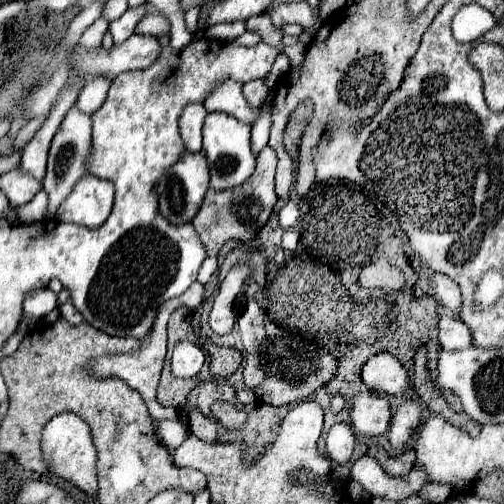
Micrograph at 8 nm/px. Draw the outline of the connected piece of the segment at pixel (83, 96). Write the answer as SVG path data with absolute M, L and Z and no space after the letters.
M92 77L90 81L84 83L84 89L80 89L78 99L76 99L76 107L80 111L92 115L104 103L106 93L108 93L108 87L110 87L110 79Z

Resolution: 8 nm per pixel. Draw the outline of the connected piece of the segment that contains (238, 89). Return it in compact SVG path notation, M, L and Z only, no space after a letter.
M224 81L218 89L214 89L208 99L204 101L206 111L222 111L228 113L248 125L252 125L260 117L260 107L252 109L244 95L242 95L242 85L236 81Z

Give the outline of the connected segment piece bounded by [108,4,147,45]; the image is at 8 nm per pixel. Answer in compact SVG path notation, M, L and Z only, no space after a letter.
M142 4L137 8L128 8L119 19L110 22L108 31L113 37L114 44L120 45L128 39L134 33L136 25L146 13L147 5Z

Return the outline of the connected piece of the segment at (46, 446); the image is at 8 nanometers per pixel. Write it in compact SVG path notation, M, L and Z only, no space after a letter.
M60 413L54 419L50 419L46 423L46 427L42 429L40 449L42 449L44 461L48 463L50 471L54 471L56 475L72 481L84 493L90 493L90 495L98 493L98 485L96 485L96 449L92 445L90 427L84 419L80 419L74 413Z

